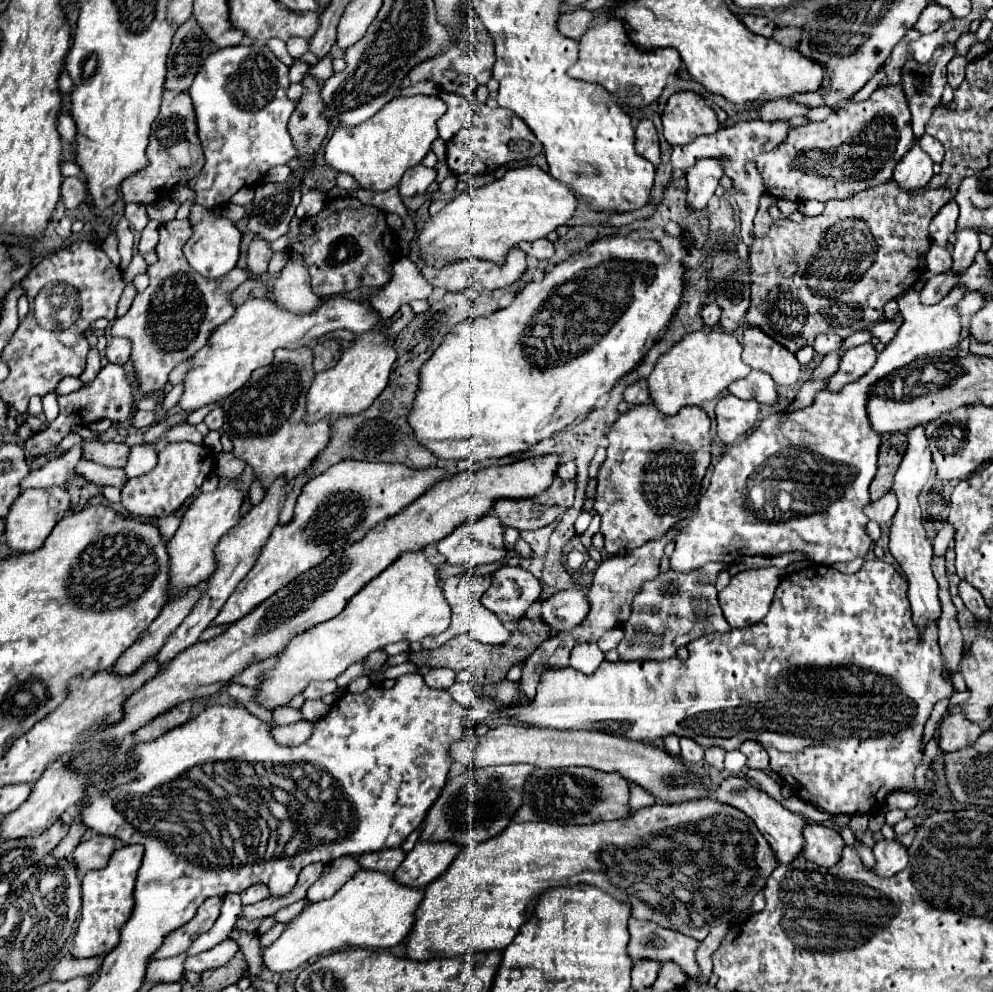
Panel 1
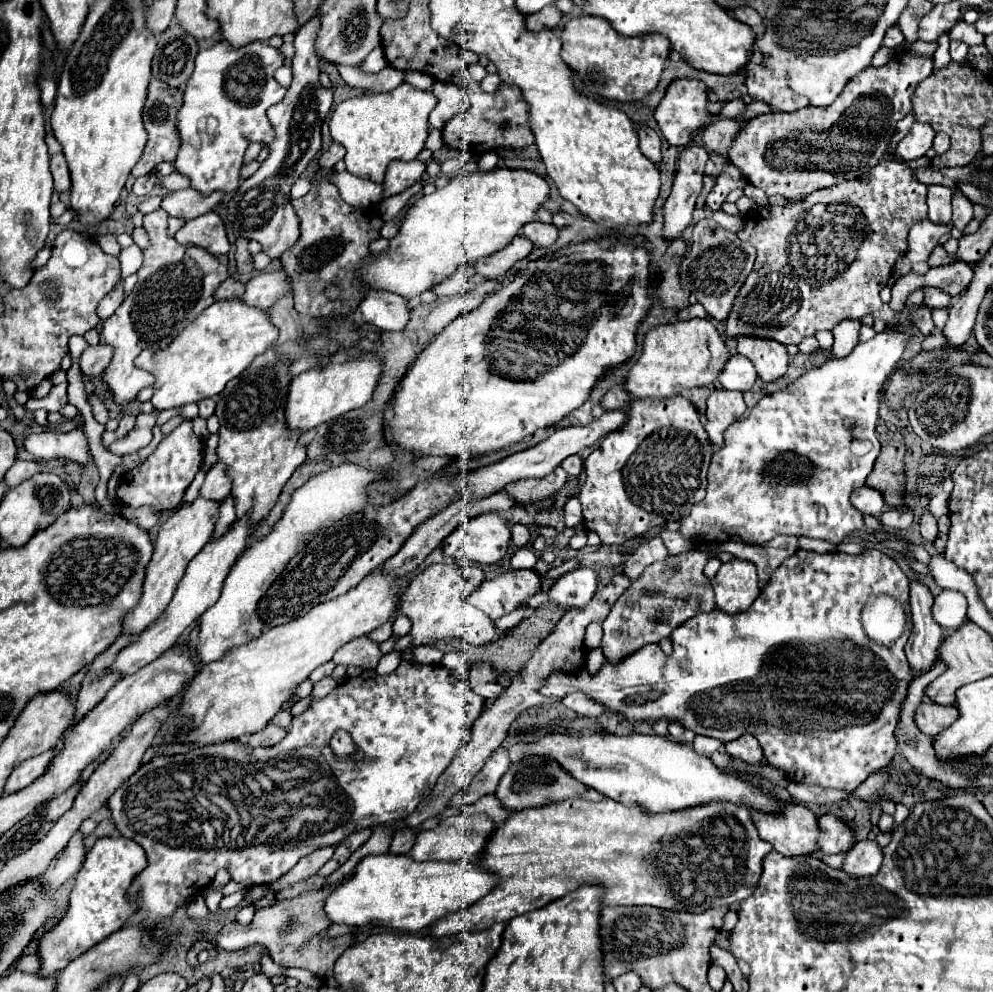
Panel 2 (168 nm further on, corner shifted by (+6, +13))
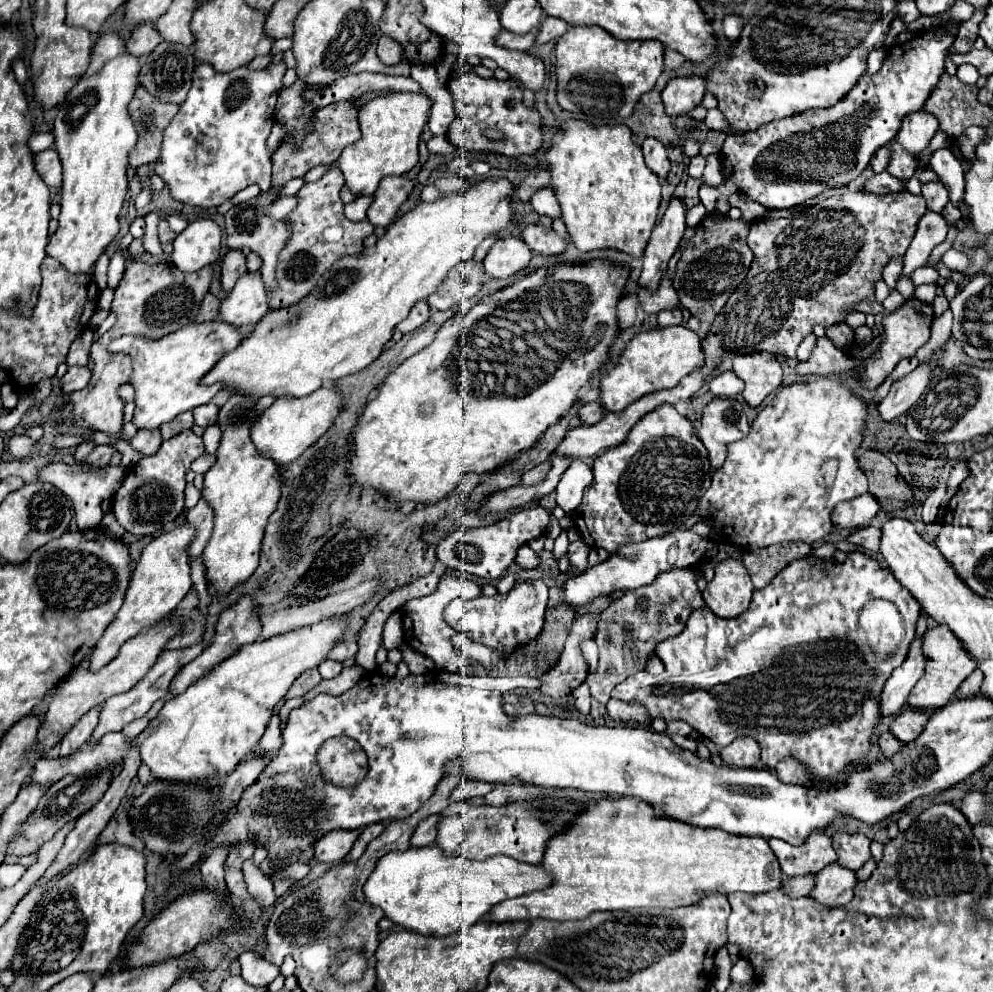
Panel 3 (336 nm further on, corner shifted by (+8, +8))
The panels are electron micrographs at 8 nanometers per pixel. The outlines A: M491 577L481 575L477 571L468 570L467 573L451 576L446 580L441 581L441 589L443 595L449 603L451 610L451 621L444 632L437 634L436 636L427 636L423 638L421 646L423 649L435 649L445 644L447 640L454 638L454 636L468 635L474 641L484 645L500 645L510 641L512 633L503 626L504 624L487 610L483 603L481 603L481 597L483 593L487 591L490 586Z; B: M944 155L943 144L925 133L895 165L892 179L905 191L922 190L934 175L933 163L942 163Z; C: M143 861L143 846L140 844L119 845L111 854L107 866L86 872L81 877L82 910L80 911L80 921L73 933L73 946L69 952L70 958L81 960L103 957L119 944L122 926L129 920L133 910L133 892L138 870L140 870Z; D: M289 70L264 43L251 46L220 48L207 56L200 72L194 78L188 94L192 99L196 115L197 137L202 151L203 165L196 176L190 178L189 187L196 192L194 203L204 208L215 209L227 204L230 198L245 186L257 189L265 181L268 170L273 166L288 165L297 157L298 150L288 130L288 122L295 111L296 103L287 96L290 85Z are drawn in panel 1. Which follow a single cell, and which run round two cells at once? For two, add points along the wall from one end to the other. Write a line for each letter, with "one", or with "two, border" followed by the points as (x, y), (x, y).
A: one
B: two, border (917, 141), (918, 145), (933, 162)
C: one
D: one

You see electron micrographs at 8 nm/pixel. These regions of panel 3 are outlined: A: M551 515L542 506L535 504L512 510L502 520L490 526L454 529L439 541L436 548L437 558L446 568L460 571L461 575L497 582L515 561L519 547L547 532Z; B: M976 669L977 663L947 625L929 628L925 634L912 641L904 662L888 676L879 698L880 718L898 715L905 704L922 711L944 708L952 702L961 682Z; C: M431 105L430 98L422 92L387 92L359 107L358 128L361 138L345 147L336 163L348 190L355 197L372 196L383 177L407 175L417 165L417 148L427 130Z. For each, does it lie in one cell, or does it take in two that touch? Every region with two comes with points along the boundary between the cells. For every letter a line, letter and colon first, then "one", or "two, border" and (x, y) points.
A: one
B: two, border (921, 637), (921, 651), (926, 661), (922, 674), (906, 698), (906, 703)
C: one

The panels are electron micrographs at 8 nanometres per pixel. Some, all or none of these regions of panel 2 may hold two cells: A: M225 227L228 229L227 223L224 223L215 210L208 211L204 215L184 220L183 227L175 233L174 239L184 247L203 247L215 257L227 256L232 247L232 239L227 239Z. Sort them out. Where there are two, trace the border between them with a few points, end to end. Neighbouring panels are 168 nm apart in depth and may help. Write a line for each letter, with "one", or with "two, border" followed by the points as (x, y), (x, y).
A: one

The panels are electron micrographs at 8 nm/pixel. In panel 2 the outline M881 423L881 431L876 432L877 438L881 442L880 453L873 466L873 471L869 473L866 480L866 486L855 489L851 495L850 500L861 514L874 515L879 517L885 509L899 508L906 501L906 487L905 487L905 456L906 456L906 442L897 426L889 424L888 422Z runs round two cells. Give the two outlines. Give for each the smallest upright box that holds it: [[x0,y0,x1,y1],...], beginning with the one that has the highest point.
[[866,422,906,508],[850,486,887,518]]

